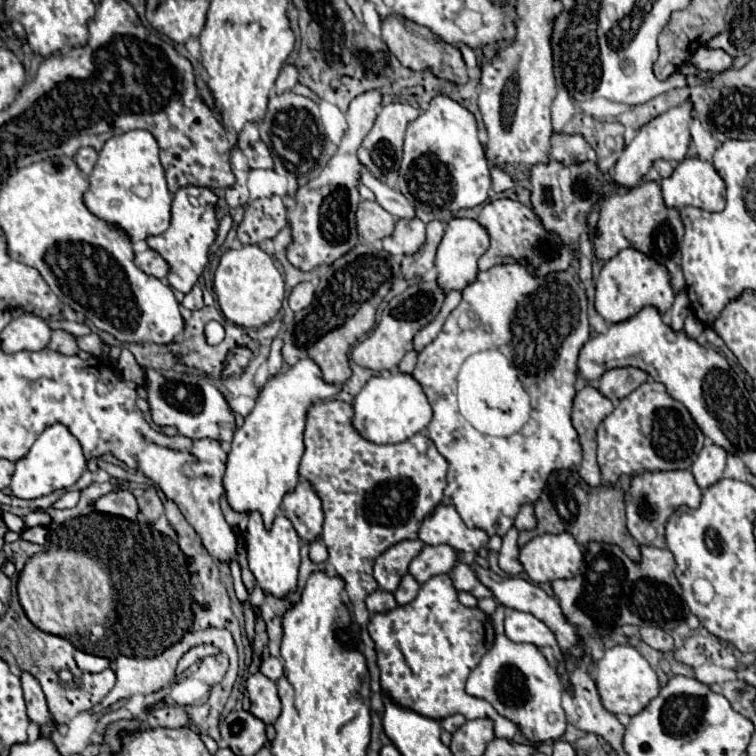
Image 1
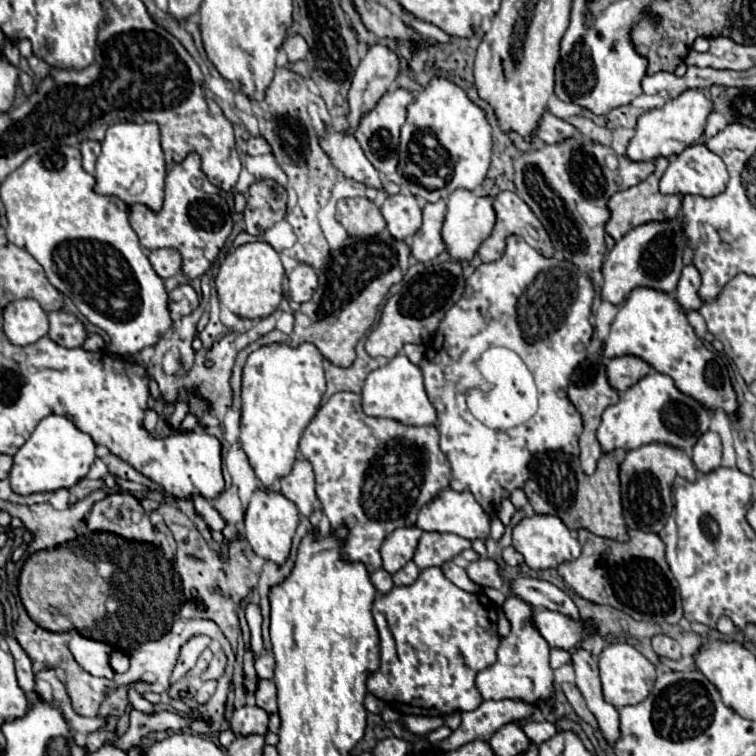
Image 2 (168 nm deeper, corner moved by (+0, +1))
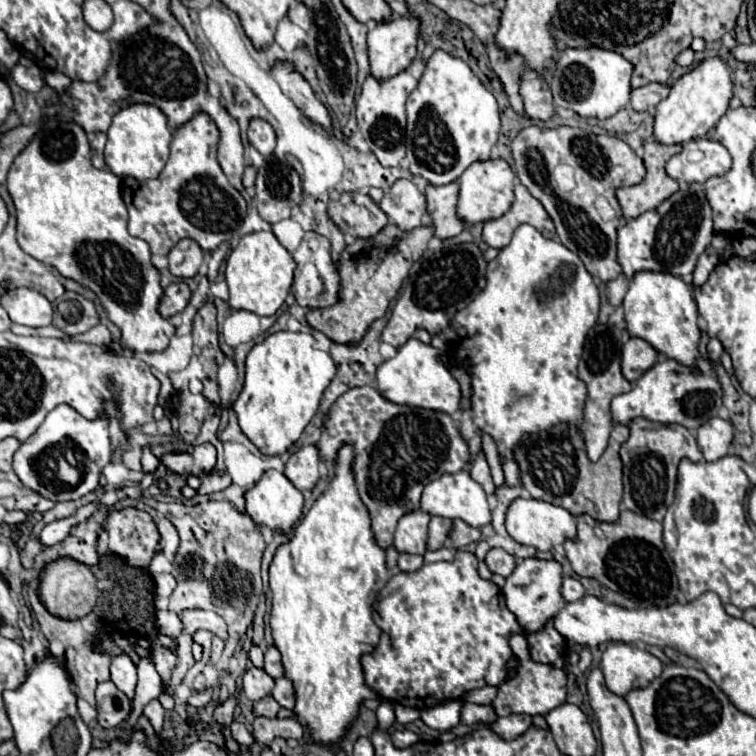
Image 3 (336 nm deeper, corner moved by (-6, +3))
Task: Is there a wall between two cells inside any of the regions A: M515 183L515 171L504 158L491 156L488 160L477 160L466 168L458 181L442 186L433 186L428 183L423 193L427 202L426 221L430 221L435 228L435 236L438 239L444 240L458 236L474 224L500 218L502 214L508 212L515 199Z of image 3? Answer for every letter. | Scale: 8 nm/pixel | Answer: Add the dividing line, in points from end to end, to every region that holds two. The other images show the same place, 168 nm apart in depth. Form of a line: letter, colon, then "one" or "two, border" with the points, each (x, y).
A: two, border (457, 181), (456, 213), (464, 223), (465, 228)

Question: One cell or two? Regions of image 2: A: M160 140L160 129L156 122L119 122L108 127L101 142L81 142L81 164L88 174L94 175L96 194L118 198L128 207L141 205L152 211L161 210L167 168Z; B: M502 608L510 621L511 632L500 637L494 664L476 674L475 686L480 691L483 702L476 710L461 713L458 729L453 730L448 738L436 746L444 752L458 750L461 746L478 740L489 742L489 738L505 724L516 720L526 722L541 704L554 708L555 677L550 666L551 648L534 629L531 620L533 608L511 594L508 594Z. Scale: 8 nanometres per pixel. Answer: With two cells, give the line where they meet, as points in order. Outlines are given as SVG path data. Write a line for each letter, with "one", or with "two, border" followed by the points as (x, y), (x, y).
A: two, border (101, 142), (100, 153), (94, 165), (94, 174)
B: two, border (483, 701), (487, 699), (516, 699), (537, 706)

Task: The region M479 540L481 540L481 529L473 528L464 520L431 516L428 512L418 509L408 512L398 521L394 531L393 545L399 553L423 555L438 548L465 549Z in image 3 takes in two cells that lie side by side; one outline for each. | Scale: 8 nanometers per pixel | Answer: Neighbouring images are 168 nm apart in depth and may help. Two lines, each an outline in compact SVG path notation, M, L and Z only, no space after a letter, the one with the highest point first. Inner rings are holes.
M422 509L408 512L396 525L393 545L399 553L423 555L428 553L427 540L431 514Z
M431 516L427 540L428 552L438 548L465 549L479 540L481 529L473 528L464 520Z

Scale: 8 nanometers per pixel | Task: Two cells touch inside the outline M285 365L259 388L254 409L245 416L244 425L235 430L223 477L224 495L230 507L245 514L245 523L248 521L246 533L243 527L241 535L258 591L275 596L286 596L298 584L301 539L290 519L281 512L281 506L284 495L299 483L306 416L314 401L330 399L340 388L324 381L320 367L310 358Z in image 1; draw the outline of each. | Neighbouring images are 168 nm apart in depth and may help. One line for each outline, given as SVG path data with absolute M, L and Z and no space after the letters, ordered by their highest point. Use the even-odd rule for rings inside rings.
M310 358L300 359L292 365L285 364L282 371L266 380L259 388L258 396L255 397L256 405L249 415L244 418L244 425L235 430L232 442L228 449L226 471L223 477L225 496L232 509L242 514L250 511L258 511L262 514L263 523L269 528L276 515L281 512L284 495L293 490L299 483L299 465L304 455L304 430L308 411L314 401L330 399L339 392L339 385L324 381L322 371L315 361Z
M255 510L246 514L245 523L247 521L246 533L243 527L241 535L245 540L247 561L250 571L256 578L258 591L260 593L267 592L275 596L286 596L296 590L301 562L301 539L290 519L283 512L280 512L274 518L272 525L266 528L262 514Z

